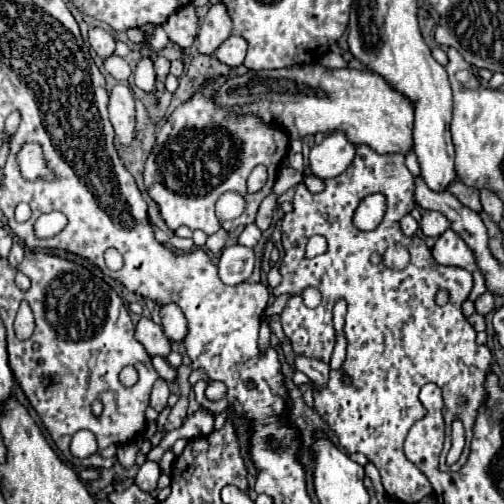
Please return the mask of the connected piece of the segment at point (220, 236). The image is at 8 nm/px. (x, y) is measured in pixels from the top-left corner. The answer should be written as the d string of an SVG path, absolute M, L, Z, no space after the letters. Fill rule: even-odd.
M219 230L217 234L211 234L211 236L207 238L205 248L207 248L209 252L213 252L213 254L219 254L219 252L225 248L227 242L229 242L229 234L227 234L225 230Z

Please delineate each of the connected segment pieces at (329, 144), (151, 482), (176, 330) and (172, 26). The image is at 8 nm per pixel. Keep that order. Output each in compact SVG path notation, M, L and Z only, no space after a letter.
M329 132L311 148L309 166L317 178L333 178L349 168L355 150L355 144L345 136L345 132Z
M147 460L147 462L139 468L139 472L137 472L137 476L135 476L135 484L137 484L143 492L155 492L155 490L157 490L157 480L159 480L159 476L161 476L159 464Z
M175 302L161 306L161 320L163 320L163 332L169 340L183 340L185 338L187 320Z
M187 4L181 10L173 12L165 20L163 30L167 32L169 40L175 42L175 44L179 44L183 50L191 48L191 44L193 44L193 40L197 36L197 30L199 30L199 18L195 14L195 6Z

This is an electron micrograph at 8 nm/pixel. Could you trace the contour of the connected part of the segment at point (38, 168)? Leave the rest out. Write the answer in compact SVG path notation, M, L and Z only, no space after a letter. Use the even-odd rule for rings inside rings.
M25 144L21 148L21 154L17 154L17 160L19 160L19 168L21 168L21 174L27 178L27 180L35 180L39 176L43 178L53 178L51 172L45 168L45 160L43 160L43 154L41 154L41 148L37 144Z

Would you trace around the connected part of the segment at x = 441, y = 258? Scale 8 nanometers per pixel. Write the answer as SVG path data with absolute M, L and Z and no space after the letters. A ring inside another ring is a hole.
M447 230L439 236L439 240L437 240L435 248L433 248L433 258L437 260L437 264L465 268L465 270L469 270L473 274L473 290L469 294L471 302L475 302L483 292L487 292L483 274L475 264L473 252L469 250L469 246L453 230Z

